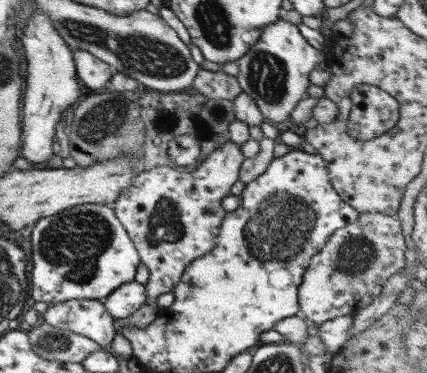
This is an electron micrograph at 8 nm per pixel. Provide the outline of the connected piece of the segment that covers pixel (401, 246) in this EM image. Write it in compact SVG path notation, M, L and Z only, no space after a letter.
M366 212L347 226L337 229L322 249L312 257L298 288L302 318L318 325L340 315L354 315L368 307L384 285L406 263L406 242L396 215Z

